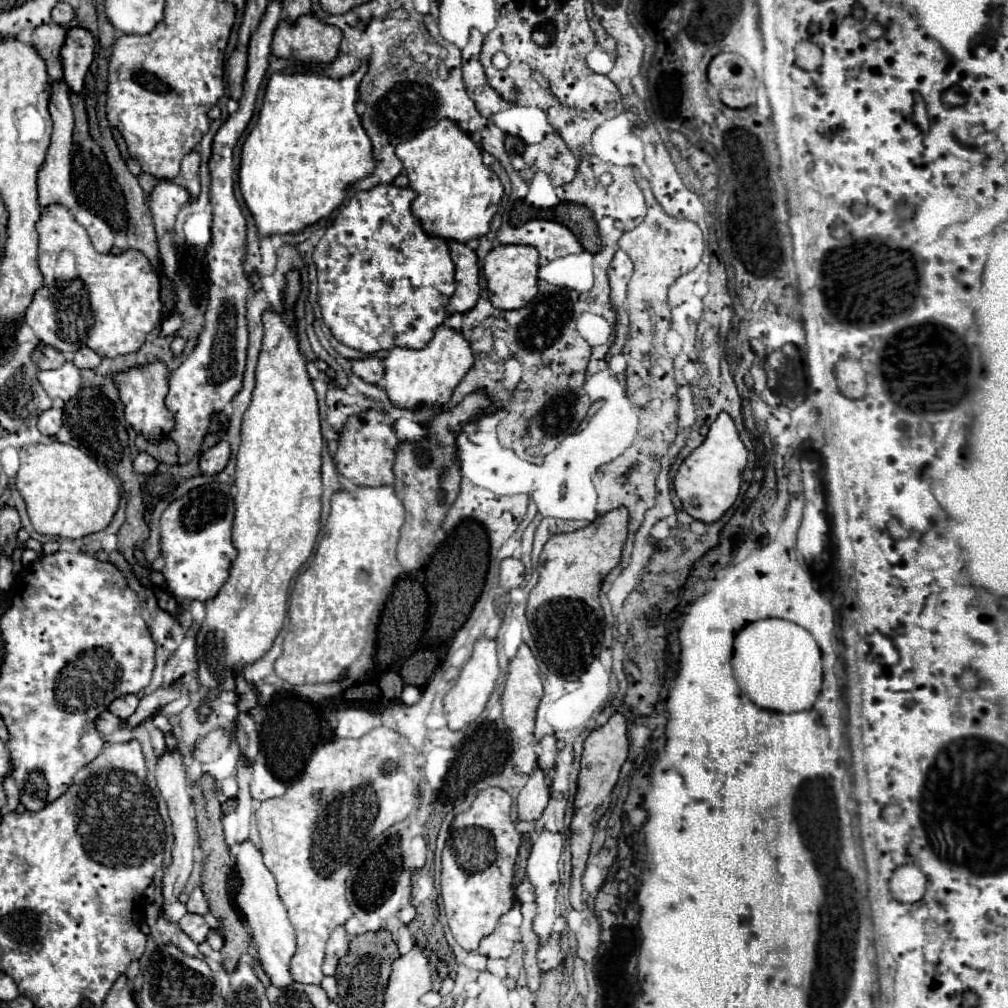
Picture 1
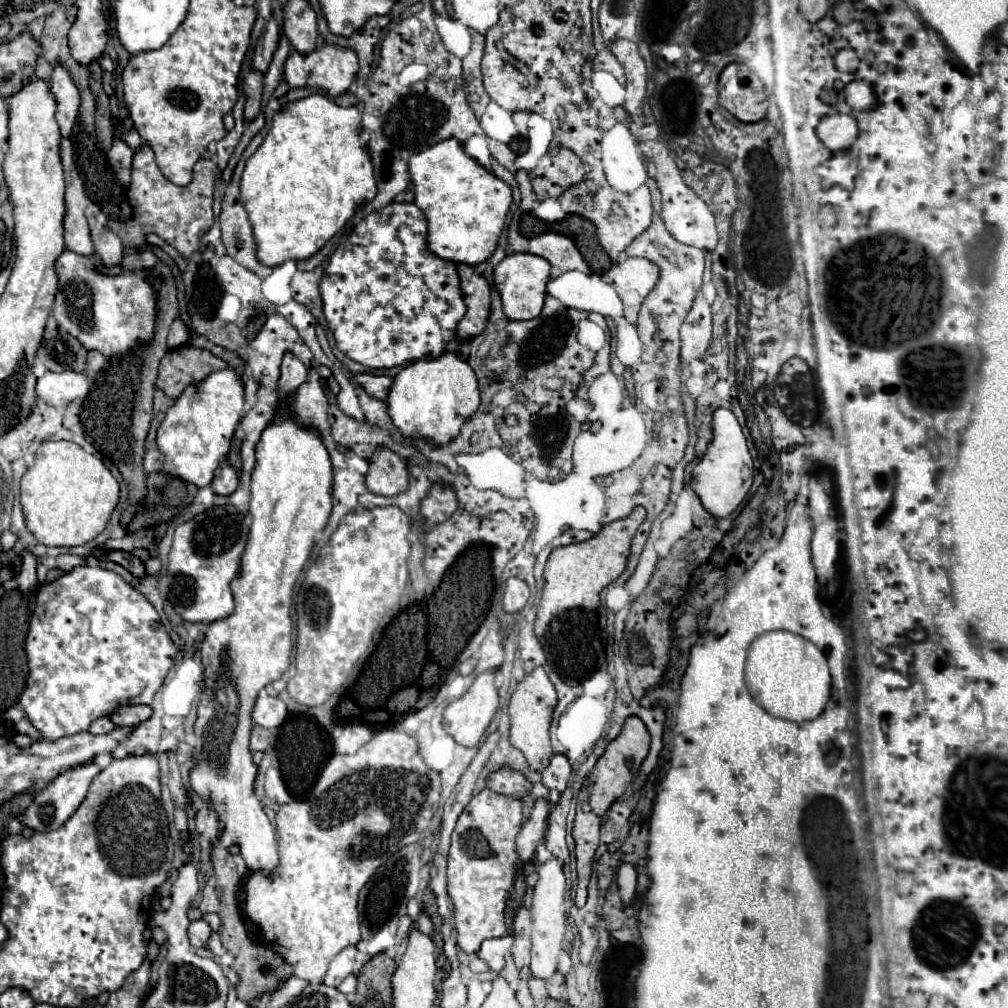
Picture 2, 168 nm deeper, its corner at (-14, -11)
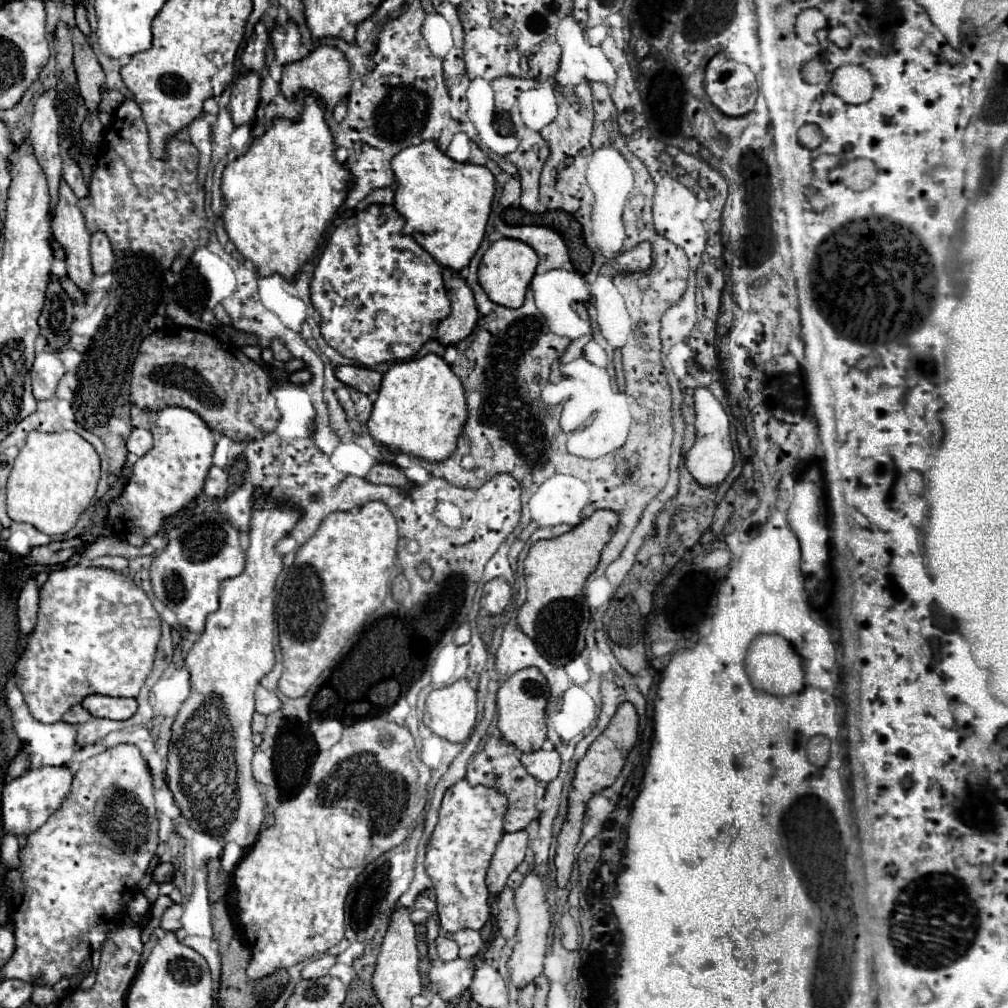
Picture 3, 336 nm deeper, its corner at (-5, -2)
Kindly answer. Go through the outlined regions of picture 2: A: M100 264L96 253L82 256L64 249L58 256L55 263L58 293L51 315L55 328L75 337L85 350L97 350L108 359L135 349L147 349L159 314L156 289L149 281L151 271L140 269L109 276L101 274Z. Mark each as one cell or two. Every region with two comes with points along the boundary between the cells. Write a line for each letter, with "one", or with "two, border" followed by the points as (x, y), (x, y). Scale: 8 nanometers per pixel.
A: one

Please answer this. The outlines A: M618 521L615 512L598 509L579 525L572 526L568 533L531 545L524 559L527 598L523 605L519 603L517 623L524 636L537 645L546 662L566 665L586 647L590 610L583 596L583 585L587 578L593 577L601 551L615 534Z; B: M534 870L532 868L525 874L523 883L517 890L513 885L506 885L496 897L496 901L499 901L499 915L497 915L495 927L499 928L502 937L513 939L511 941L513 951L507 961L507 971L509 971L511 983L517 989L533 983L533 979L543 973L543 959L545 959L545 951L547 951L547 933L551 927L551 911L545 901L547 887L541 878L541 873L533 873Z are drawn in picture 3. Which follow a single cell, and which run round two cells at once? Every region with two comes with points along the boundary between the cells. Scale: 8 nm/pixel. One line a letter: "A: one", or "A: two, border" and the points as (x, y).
A: one
B: two, border (515, 890), (513, 901), (517, 914), (517, 925), (513, 938)

